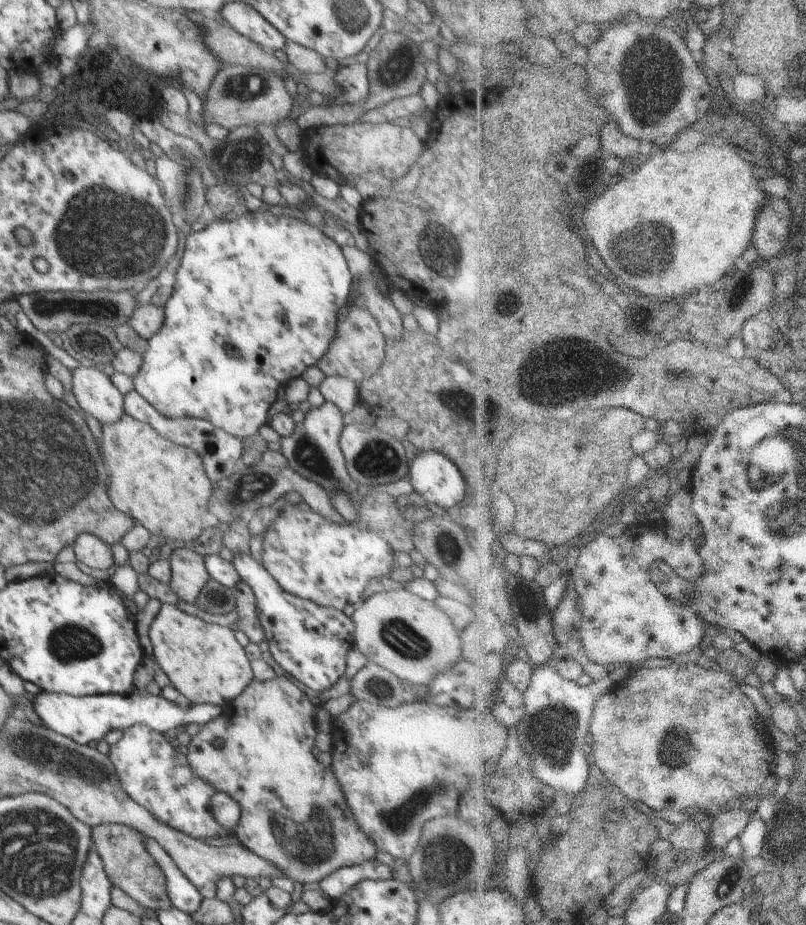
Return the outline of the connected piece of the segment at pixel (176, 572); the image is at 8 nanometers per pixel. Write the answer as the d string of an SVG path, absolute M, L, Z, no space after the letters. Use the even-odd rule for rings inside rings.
M186 546L174 550L171 563L169 586L178 599L196 603L200 590L211 577L204 567L203 556Z

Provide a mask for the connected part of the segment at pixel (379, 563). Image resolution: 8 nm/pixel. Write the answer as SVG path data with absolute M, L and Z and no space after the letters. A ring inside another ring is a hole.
M288 503L265 532L260 564L285 592L322 607L344 611L347 604L356 607L363 602L366 588L371 581L389 578L393 570L398 568L394 554L393 547L386 542L384 536L368 527L359 525L356 528L347 521L336 524L313 509L300 510L297 504Z

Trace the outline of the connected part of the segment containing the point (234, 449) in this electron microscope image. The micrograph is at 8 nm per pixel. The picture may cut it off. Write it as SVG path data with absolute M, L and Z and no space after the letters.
M134 389L125 395L123 410L125 414L131 415L134 419L147 423L163 438L194 450L202 460L206 476L214 485L228 479L235 472L237 463L243 454L241 440L214 427L209 421L193 417L166 417Z

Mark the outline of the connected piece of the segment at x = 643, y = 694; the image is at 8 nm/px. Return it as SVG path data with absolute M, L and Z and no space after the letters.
M692 662L692 664L674 664L670 668L644 668L636 667L636 674L622 684L622 688L616 688L608 694L600 696L596 701L591 728L588 735L588 743L590 752L588 752L588 760L591 764L592 780L601 780L603 782L611 782L618 787L629 798L634 801L642 800L651 807L656 814L663 815L668 811L686 810L686 812L706 812L714 817L716 814L729 810L738 804L745 802L746 799L753 797L762 798L762 791L767 779L774 774L772 771L774 760L777 756L778 748L774 745L774 738L771 736L769 722L765 721L758 714L756 704L750 696L746 696L746 692L738 686L738 679L735 675L728 672L714 672L714 670L706 670L704 666Z

